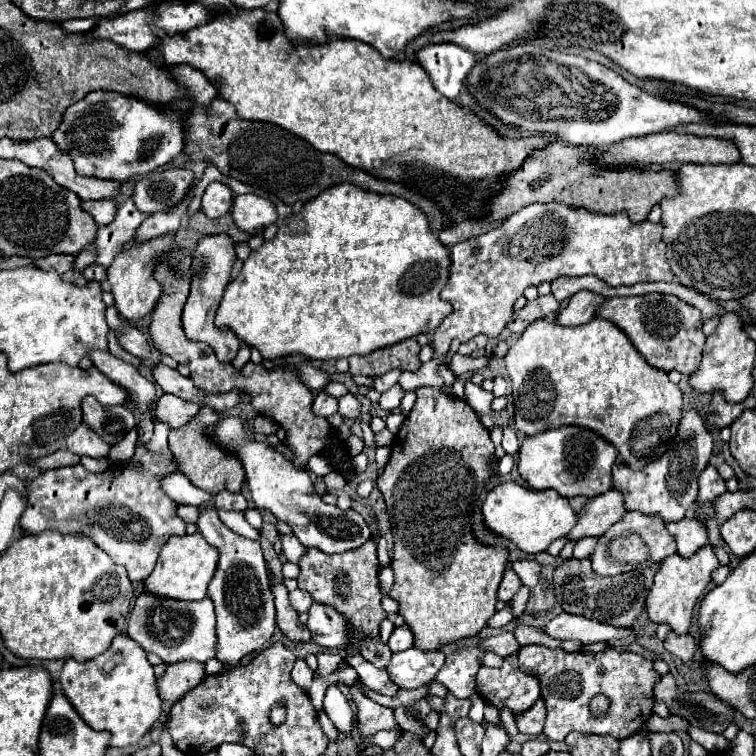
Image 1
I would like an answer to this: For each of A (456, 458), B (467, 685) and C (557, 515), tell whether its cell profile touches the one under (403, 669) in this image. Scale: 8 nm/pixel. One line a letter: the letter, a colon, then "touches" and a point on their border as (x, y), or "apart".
A: touches (425, 650)
B: touches (439, 668)
C: apart

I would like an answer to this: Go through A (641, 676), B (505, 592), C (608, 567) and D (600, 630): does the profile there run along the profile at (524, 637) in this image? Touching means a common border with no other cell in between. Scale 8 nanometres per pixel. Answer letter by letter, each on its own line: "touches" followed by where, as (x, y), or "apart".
A: touches (540, 645)
B: apart
C: apart
D: touches (551, 636)

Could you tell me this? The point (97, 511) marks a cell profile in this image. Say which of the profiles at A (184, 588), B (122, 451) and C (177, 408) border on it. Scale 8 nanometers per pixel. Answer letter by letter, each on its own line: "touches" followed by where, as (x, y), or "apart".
A: touches (159, 552)
B: touches (130, 457)
C: touches (163, 422)

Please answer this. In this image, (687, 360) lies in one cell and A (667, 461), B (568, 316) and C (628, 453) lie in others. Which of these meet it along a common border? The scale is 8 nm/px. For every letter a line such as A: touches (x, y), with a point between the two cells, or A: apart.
A: apart
B: touches (597, 305)
C: touches (631, 343)

